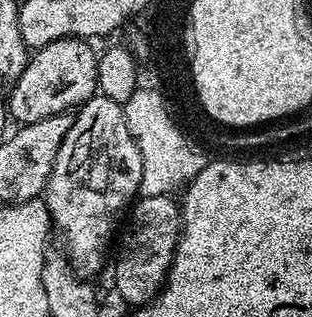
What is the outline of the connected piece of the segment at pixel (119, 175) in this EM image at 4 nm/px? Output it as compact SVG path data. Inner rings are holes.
M97 92L94 95L94 98L86 100L85 107L83 102L76 111L71 132L67 132L59 148L59 156L55 156L49 183L45 185L43 191L43 201L49 210L52 225L65 241L63 253L72 264L74 272L86 280L93 280L104 266L106 269L107 259L111 254L111 243L118 233L123 215L138 197L143 176L143 156L139 156L139 148L127 128L124 105L111 100L103 93Z

